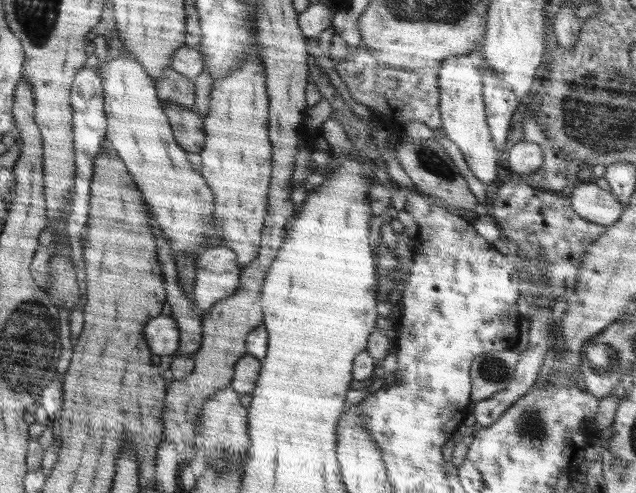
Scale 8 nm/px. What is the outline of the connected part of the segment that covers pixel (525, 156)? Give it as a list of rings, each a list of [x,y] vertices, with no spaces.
[[[524,140],[511,147],[511,150],[504,156],[503,164],[510,171],[518,174],[535,173],[543,164],[543,153],[544,148],[542,146]]]

